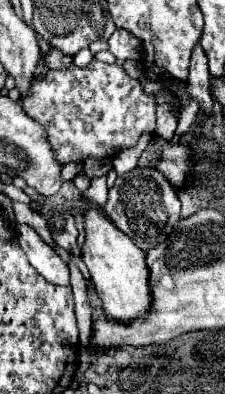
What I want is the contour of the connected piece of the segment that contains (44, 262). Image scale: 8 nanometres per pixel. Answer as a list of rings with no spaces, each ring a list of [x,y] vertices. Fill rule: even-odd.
[[[27,224],[17,226],[19,244],[27,252],[29,262],[45,280],[57,286],[69,286],[69,266],[65,260],[61,260],[41,238],[39,234],[29,228]]]

